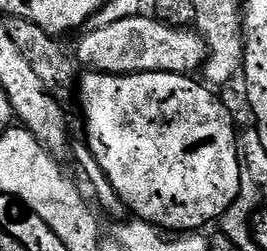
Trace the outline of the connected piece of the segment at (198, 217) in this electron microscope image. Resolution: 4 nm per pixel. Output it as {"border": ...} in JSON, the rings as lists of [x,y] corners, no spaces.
{"border":[[[87,70],[80,75],[77,81],[77,101],[83,107],[83,120],[87,123],[85,139],[87,145],[93,150],[93,158],[99,163],[98,171],[103,172],[105,179],[111,183],[111,188],[127,203],[127,208],[138,219],[154,224],[160,230],[176,228],[176,233],[187,234],[192,230],[203,230],[210,220],[218,221],[224,216],[229,206],[237,198],[241,186],[241,170],[239,164],[239,141],[237,139],[237,128],[235,132],[235,120],[231,112],[214,96],[212,89],[206,83],[195,81],[190,75],[182,76],[176,72],[134,72],[128,76],[114,76],[108,72],[97,72]]]}

